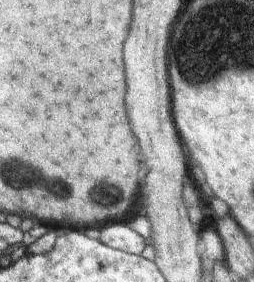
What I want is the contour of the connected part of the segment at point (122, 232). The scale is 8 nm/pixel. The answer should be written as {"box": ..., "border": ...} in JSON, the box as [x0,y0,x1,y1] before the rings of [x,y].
{"box":[86,220,147,256],"border":[[[121,220],[113,221],[113,223],[106,222],[100,228],[88,228],[86,232],[89,236],[101,240],[109,247],[138,256],[141,256],[147,245],[141,235]]]}

